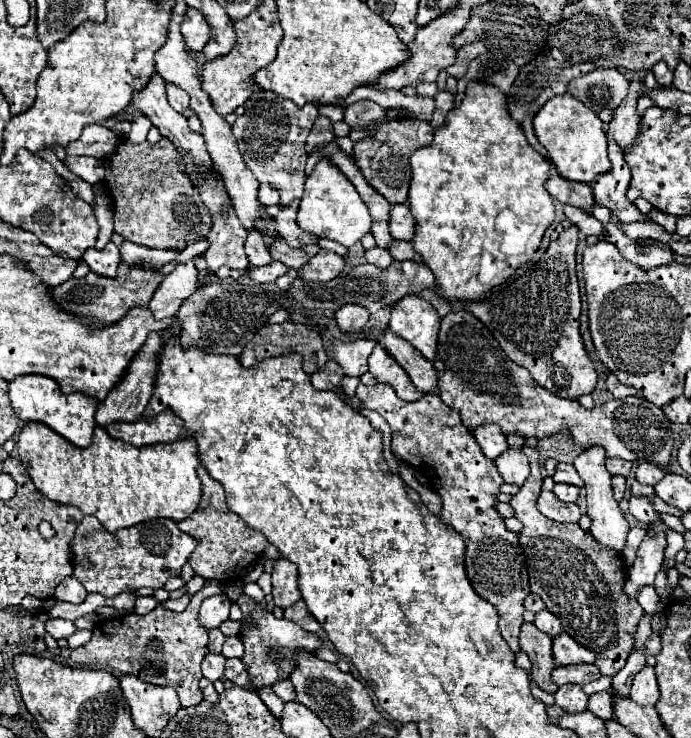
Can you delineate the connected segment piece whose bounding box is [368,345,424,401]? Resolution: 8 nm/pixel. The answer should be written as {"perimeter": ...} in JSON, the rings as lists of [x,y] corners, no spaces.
{"perimeter":[[[380,345],[372,351],[372,355],[368,359],[368,365],[370,365],[370,373],[380,383],[392,385],[392,389],[396,391],[396,395],[402,401],[418,401],[418,399],[424,397],[424,393],[416,391],[416,387],[412,385],[412,381],[406,375],[406,371]]]}

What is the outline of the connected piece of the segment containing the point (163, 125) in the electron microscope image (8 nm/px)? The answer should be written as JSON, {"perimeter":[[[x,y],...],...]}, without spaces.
{"perimeter":[[[154,73],[152,79],[148,81],[148,85],[146,85],[140,93],[134,95],[132,105],[134,105],[138,111],[142,111],[146,117],[150,117],[150,121],[152,121],[154,127],[162,133],[162,137],[166,137],[166,139],[178,149],[180,157],[184,159],[184,165],[186,165],[184,171],[186,171],[188,177],[196,179],[200,173],[212,173],[212,161],[210,161],[210,155],[208,155],[208,151],[206,151],[206,145],[204,145],[202,135],[200,135],[200,133],[194,133],[194,131],[188,127],[186,117],[180,115],[180,113],[176,113],[176,111],[170,107],[168,99],[166,99],[166,83],[164,83],[162,77],[158,77],[158,73]]]}

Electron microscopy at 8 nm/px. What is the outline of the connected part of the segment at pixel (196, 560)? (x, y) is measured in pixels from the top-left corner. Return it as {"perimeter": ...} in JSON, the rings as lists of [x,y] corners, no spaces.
{"perimeter":[[[202,465],[198,467],[198,477],[202,481],[202,501],[188,519],[178,523],[180,531],[198,541],[198,547],[192,551],[188,563],[194,569],[194,573],[204,579],[216,579],[222,583],[242,579],[246,573],[244,569],[262,557],[262,551],[268,541],[262,533],[250,529],[238,515],[228,511],[222,485],[214,481]]]}

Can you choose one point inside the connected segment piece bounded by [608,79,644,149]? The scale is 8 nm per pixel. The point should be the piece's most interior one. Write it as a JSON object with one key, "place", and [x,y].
{"place":[623,128]}

